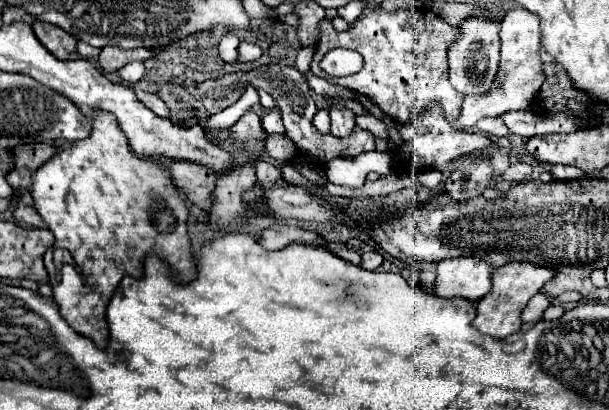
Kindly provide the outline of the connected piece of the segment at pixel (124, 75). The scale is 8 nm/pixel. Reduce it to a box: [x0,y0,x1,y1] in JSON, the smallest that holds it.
[117,62,145,84]

